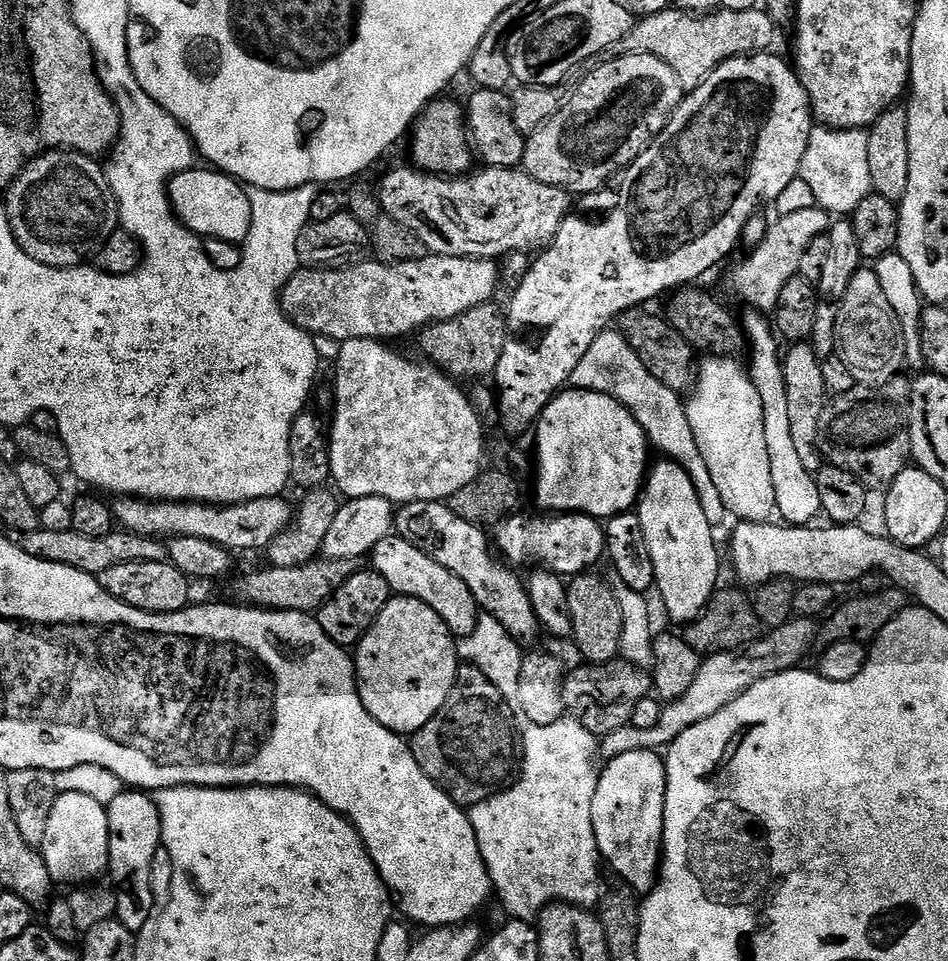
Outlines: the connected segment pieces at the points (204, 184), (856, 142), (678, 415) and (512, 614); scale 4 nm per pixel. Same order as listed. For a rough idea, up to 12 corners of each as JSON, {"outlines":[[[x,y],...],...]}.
{"outlines":[[[181,170],[168,182],[176,219],[198,238],[236,245],[253,201],[219,171]],[[868,132],[828,134],[807,150],[805,186],[823,211],[868,197]],[[600,332],[578,368],[611,394],[670,460],[689,469],[706,520],[728,511],[687,411],[625,333]],[[443,501],[403,505],[394,528],[433,534],[435,562],[513,640],[542,629],[523,579],[485,529]]]}

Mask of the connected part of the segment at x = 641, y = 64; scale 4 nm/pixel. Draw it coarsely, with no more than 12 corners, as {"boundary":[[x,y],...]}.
{"boundary":[[657,56],[595,67],[527,137],[537,185],[599,193],[682,99]]}

